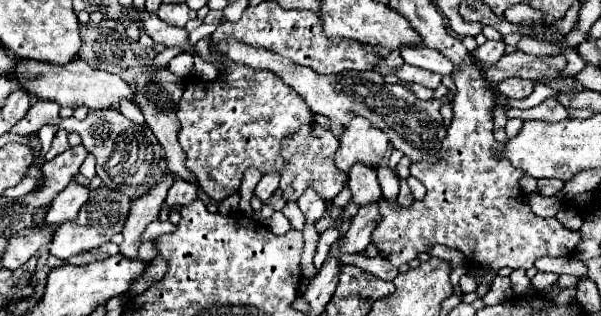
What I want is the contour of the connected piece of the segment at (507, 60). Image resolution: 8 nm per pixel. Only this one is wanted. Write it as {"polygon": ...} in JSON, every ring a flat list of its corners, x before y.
{"polygon":[[514,51,512,55,502,55,500,61,488,69,486,79,490,83,502,83,510,77,522,77,532,81,542,79,562,79,562,71,566,69,566,57,554,55,554,57,536,57,526,55,522,51]]}

